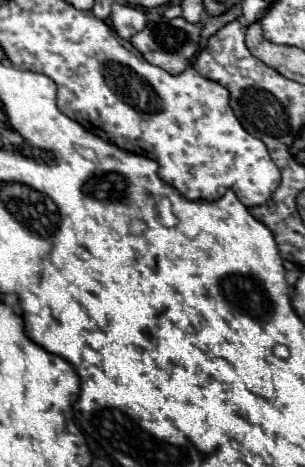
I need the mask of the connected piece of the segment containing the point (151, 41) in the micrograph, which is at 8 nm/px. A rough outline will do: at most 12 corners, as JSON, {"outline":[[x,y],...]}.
{"outline":[[158,20],[132,36],[154,66],[180,74],[200,46],[200,24]]}

